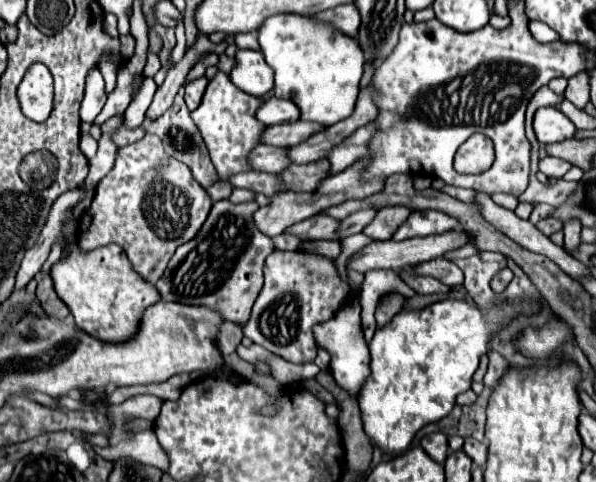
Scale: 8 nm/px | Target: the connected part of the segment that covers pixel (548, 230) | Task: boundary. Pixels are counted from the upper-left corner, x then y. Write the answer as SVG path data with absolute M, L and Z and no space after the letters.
M545 218L545 220L541 220L539 224L537 224L537 228L545 234L545 236L551 236L553 232L557 232L557 230L561 230L563 228L563 224L561 224L561 220L557 220L557 218Z

